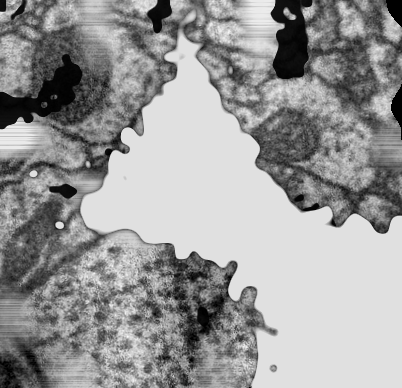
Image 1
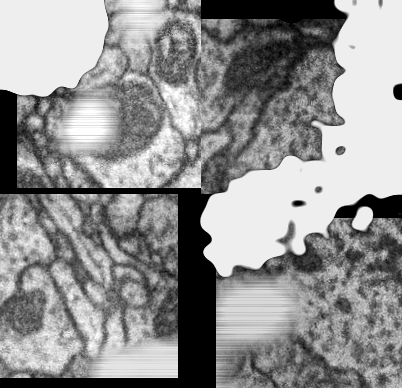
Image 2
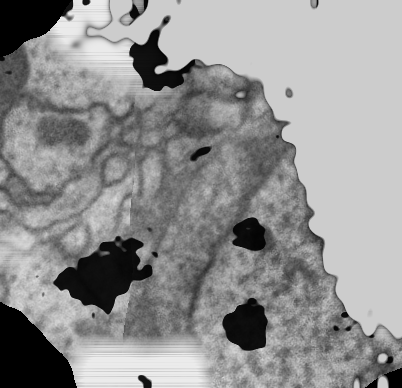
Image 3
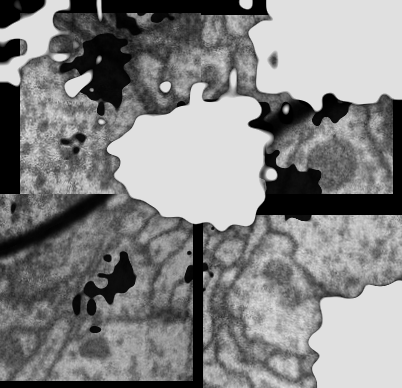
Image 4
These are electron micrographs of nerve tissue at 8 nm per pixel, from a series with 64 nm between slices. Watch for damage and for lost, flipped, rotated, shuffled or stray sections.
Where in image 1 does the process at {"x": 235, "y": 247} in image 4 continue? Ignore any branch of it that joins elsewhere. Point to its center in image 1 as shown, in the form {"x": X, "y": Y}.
{"x": 245, "y": 64}

